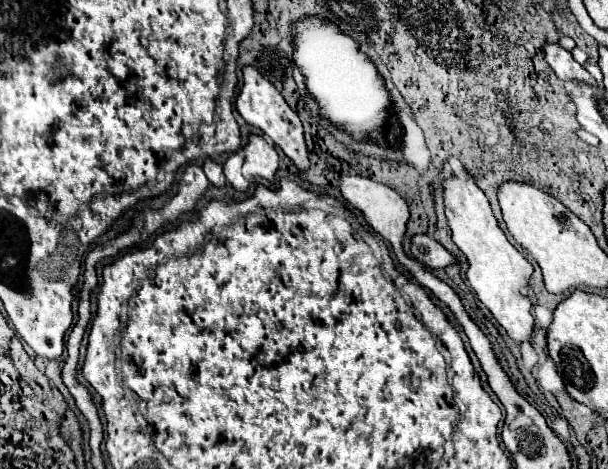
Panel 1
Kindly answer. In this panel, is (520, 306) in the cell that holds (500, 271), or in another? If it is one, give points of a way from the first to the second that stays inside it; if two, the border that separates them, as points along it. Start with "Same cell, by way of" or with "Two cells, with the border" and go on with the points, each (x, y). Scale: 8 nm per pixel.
Same cell, by way of (505, 289)

